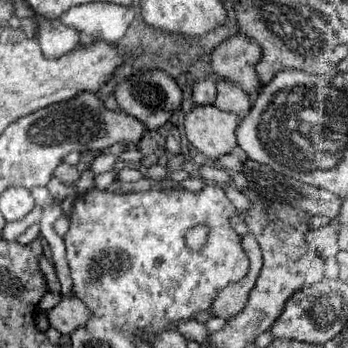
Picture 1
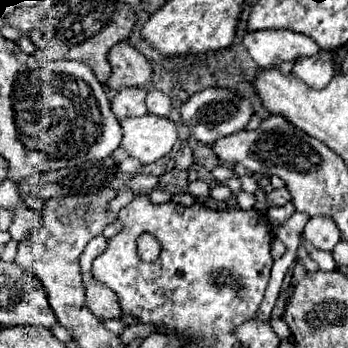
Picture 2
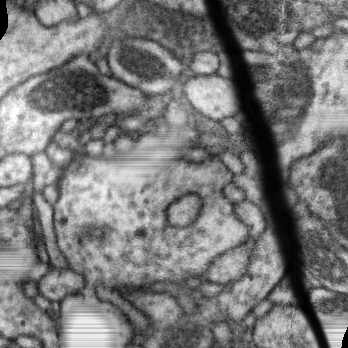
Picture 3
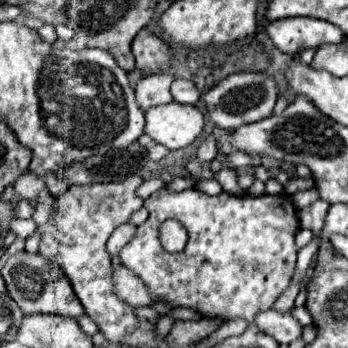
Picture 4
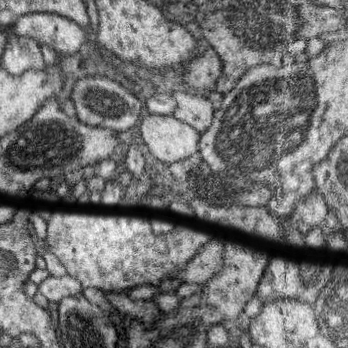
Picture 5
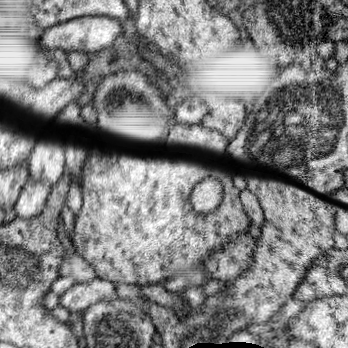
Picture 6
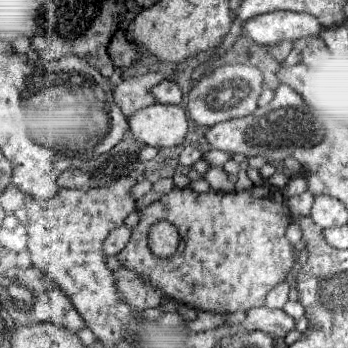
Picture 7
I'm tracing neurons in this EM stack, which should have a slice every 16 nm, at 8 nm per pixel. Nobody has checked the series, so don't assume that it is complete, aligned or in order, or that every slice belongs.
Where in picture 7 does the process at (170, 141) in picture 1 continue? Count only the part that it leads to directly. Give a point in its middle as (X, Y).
(189, 154)

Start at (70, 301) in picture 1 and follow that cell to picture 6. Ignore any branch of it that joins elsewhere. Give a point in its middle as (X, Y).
(82, 296)

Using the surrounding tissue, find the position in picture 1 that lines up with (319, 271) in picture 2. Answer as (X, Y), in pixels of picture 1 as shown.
(16, 243)

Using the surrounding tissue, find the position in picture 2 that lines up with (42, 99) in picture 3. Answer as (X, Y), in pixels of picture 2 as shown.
(309, 161)

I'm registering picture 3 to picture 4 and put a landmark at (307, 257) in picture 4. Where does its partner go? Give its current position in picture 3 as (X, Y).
(42, 213)

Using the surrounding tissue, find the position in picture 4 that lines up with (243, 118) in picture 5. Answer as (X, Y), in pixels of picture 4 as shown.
(105, 96)

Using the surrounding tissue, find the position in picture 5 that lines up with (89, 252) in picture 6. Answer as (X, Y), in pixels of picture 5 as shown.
(61, 252)

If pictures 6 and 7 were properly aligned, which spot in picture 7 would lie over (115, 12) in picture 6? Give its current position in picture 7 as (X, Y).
(251, 11)

